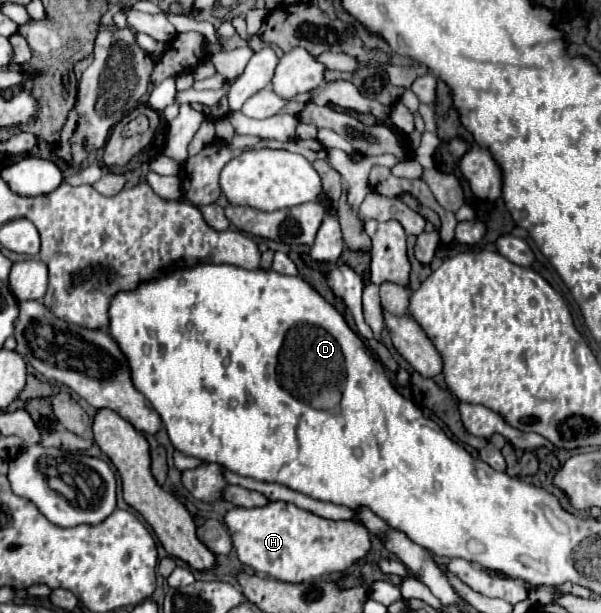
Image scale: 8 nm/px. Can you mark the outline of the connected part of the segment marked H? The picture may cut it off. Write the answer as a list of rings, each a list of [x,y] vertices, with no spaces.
[[[271,502],[263,508],[233,508],[225,514],[225,524],[231,532],[239,560],[281,582],[305,582],[335,572],[345,572],[357,560],[363,560],[371,550],[369,530],[357,522],[335,522],[307,514],[289,502]]]

